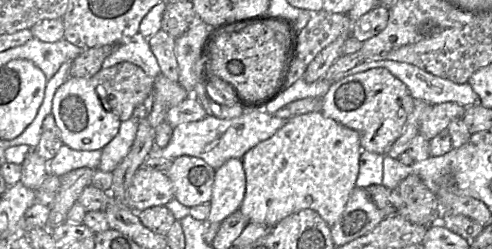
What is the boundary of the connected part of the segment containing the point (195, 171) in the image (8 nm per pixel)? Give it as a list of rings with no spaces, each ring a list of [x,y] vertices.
[[[180,156],[172,161],[166,174],[174,187],[174,198],[188,208],[209,204],[215,171],[204,160]]]

